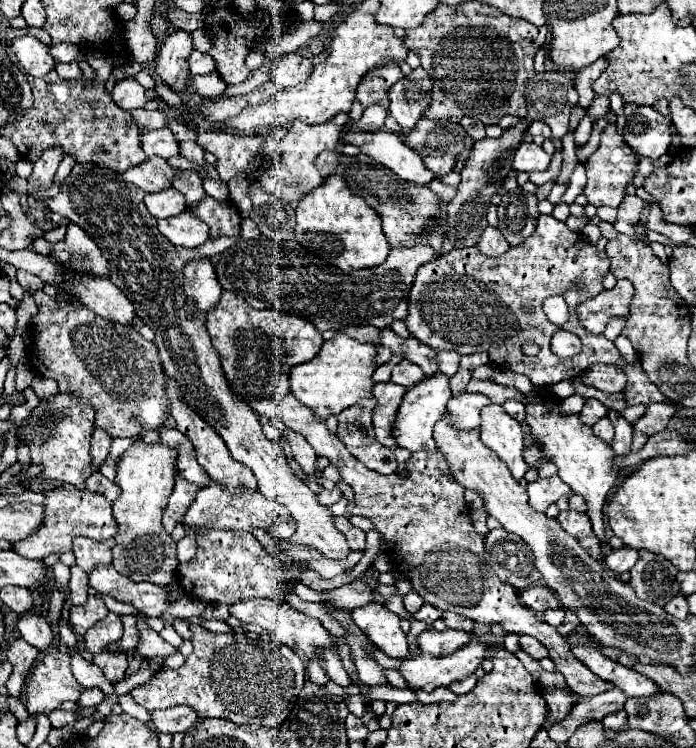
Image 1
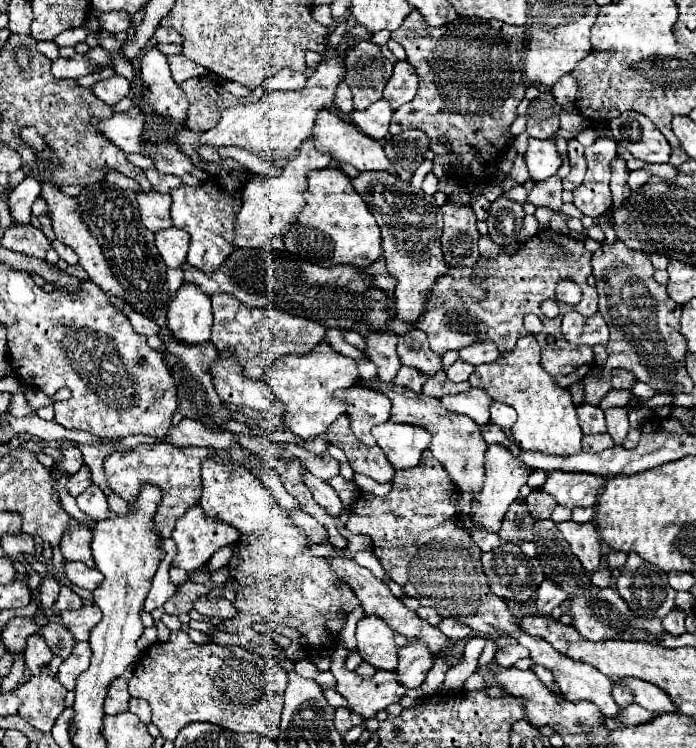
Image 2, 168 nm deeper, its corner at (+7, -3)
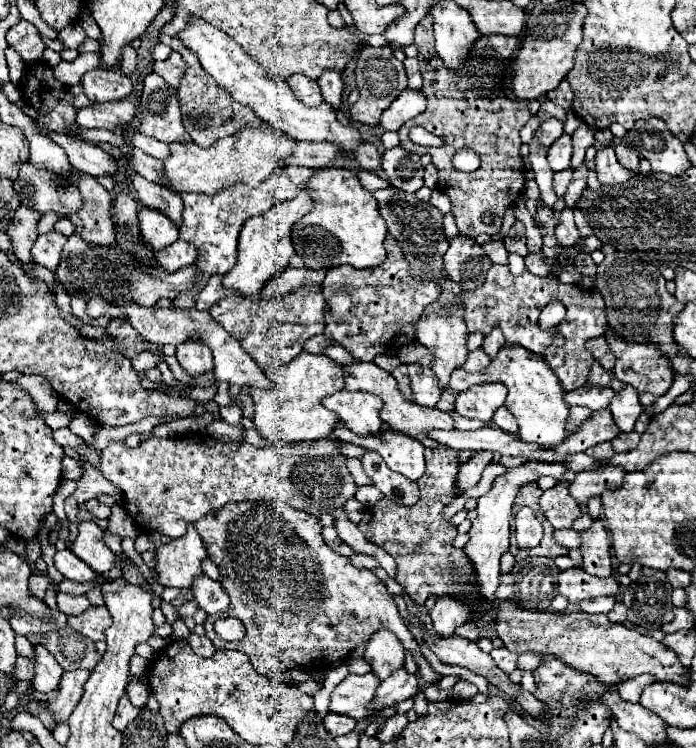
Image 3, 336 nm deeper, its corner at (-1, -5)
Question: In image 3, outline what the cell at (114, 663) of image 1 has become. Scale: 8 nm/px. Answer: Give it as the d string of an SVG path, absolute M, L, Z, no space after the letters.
M122 696L120 698L120 704L118 704L118 716L114 716L114 728L118 730L118 732L124 732L124 728L138 716L138 708L136 706L132 706L132 704L128 704L130 700L126 700L126 696Z

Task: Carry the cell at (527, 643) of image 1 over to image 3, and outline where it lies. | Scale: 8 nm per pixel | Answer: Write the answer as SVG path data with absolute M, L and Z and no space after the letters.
M494 648L494 650L490 652L490 656L494 658L496 666L498 666L502 672L506 672L506 674L510 674L510 672L516 668L516 660L518 660L518 654L516 654L516 652L510 652L510 650L506 650L506 648Z

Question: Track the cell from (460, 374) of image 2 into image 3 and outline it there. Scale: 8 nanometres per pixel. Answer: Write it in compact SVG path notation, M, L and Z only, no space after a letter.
M478 348L478 350L474 350L474 352L468 354L468 360L466 360L466 364L464 364L464 370L466 370L466 372L480 372L480 370L484 370L488 364L490 364L488 354L484 354L484 350Z

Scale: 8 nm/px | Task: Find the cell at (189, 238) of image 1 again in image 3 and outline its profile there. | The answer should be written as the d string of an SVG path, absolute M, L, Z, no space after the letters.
M176 240L174 244L170 244L168 248L160 250L154 254L156 262L160 268L164 268L166 272L176 272L184 266L194 264L196 260L196 246L188 244L184 240Z

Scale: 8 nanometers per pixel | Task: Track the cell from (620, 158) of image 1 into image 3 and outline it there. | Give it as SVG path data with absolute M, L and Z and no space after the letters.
M600 148L596 152L596 176L600 184L618 184L630 180L634 172L628 172L628 168L620 166L612 148Z

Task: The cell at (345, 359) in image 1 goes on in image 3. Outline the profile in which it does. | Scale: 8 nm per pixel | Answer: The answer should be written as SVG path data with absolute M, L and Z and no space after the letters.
M308 352L298 354L290 364L284 364L280 368L268 368L266 376L272 388L250 388L256 406L252 422L260 432L260 436L270 440L272 444L276 440L302 442L302 440L318 440L330 436L338 418L334 412L328 412L322 406L322 396L328 396L344 388L340 370L342 366L330 360L328 356L308 354Z

